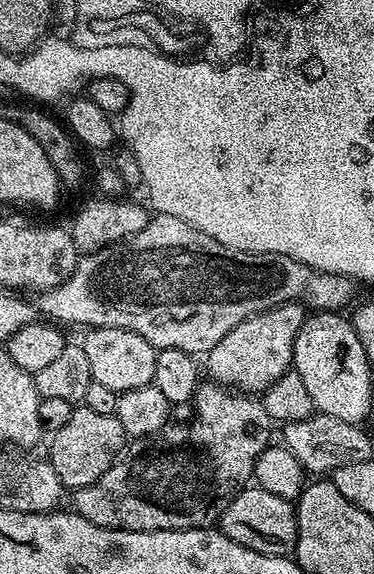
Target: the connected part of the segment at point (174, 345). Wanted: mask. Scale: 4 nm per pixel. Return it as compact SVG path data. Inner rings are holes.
M156 214L148 218L145 229L127 236L122 243L110 243L108 247L80 254L73 273L69 273L61 285L38 292L33 302L42 316L60 324L84 323L87 329L129 329L145 337L145 341L157 349L181 349L199 357L211 351L225 333L241 325L241 321L250 315L279 307L282 303L302 303L312 312L342 312L342 307L355 295L351 282L352 276L314 271L301 261L293 261L293 257L229 249L177 217Z

